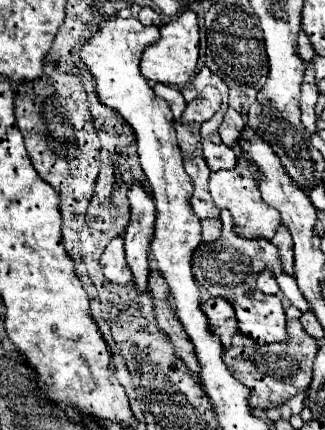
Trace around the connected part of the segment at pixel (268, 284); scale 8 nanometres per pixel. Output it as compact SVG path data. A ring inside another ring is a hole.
M264 270L264 272L258 274L256 288L260 292L264 292L264 294L278 294L278 290L280 290L280 286L278 286L278 282L276 282L276 278L274 278L274 274L270 270Z

